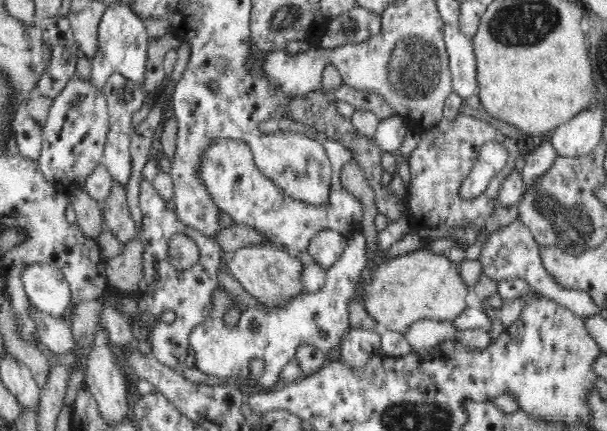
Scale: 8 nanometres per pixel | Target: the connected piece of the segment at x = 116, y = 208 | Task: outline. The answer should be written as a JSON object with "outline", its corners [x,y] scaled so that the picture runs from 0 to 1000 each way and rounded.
{"outline":[[[186,420],[183,448],[166,480],[171,520],[180,538],[185,538],[185,548],[189,548],[189,561],[201,573],[222,557],[222,548],[227,545],[209,471],[209,448],[209,436],[199,436],[191,420]]]}

